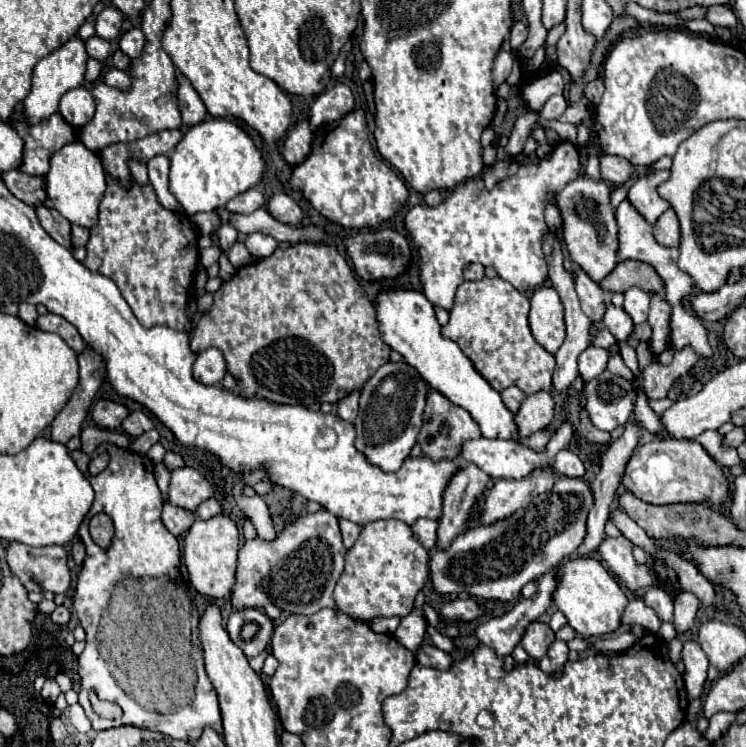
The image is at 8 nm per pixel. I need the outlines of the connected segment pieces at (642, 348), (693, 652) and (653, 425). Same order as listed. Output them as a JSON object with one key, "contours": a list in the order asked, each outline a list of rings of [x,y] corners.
{"contours":[[[[642,342],[642,344],[636,348],[636,352],[638,352],[638,364],[640,364],[640,368],[644,368],[644,364],[656,362],[656,358],[654,358],[654,354],[650,352],[650,348],[648,348],[646,342]]],[[[684,642],[682,648],[682,662],[686,666],[686,688],[688,698],[700,698],[704,684],[706,684],[706,670],[708,670],[708,658],[704,656],[698,642]]],[[[640,388],[640,392],[638,392],[638,398],[636,398],[636,408],[634,408],[634,418],[638,420],[638,424],[642,424],[648,432],[656,432],[656,428],[660,428],[660,422],[658,422],[658,416],[654,414],[654,410],[648,406],[648,402],[646,402],[648,398],[646,398],[646,394],[644,394],[644,390]]]]}

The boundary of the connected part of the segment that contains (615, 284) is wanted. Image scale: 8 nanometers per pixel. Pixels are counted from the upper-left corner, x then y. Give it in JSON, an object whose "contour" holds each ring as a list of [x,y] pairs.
{"contour":[[[636,260],[618,262],[616,268],[600,282],[600,288],[608,292],[626,292],[632,286],[652,294],[664,294],[664,284],[656,270],[650,264]]]}

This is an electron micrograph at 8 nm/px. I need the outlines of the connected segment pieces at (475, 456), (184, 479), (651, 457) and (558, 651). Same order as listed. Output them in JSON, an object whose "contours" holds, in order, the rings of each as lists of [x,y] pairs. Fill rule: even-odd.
{"contours":[[[[566,418],[564,424],[556,430],[556,434],[552,436],[552,440],[548,442],[548,448],[544,452],[532,452],[526,444],[522,442],[510,442],[510,440],[488,440],[488,438],[476,438],[476,440],[468,440],[462,444],[460,448],[460,456],[466,462],[476,464],[478,468],[482,468],[488,476],[492,478],[524,478],[528,476],[528,472],[532,472],[534,468],[546,468],[546,466],[554,466],[554,456],[560,448],[566,448],[570,444],[574,436],[572,430],[572,422]]],[[[178,468],[170,478],[170,504],[194,512],[204,500],[214,496],[212,482],[196,468]]],[[[652,440],[636,448],[626,464],[622,484],[636,498],[658,506],[680,502],[724,504],[728,498],[728,478],[724,470],[696,440]]],[[[556,640],[556,642],[550,646],[548,654],[538,662],[540,670],[542,670],[544,674],[548,674],[548,676],[560,678],[560,676],[562,676],[562,668],[564,668],[564,664],[566,664],[566,660],[568,660],[568,652],[570,652],[570,650],[568,650],[566,642]]]]}

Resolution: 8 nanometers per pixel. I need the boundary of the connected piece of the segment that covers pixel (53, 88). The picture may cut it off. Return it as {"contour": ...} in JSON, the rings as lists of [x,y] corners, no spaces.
{"contour":[[[76,36],[72,40],[68,40],[62,48],[58,48],[56,52],[52,52],[50,56],[42,58],[36,68],[34,68],[34,76],[32,76],[32,90],[30,94],[24,98],[24,118],[26,118],[26,124],[38,124],[46,118],[50,118],[54,112],[58,112],[58,102],[60,98],[80,86],[84,82],[84,72],[86,72],[86,60],[88,60],[88,54],[86,54],[86,48],[84,48],[84,42]]]}

